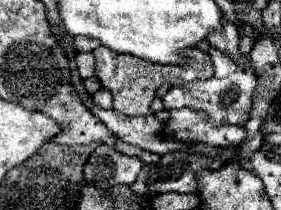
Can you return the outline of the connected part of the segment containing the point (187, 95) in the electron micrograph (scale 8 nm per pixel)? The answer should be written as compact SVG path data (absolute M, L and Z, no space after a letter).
M211 47L207 51L215 63L215 75L209 81L193 81L193 83L185 83L179 87L171 87L167 91L167 95L163 97L163 107L165 111L171 109L181 109L181 107L189 107L195 111L203 111L209 119L209 123L213 125L245 125L249 121L249 113L251 113L251 99L257 87L257 75L255 75L255 67L251 63L251 59L243 57L239 61L235 61L233 57L221 53L219 49Z

